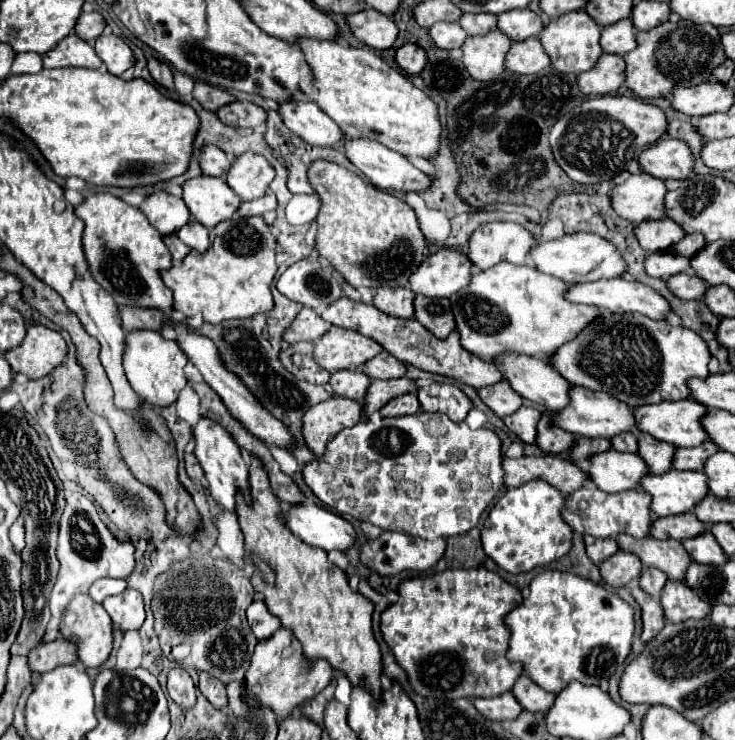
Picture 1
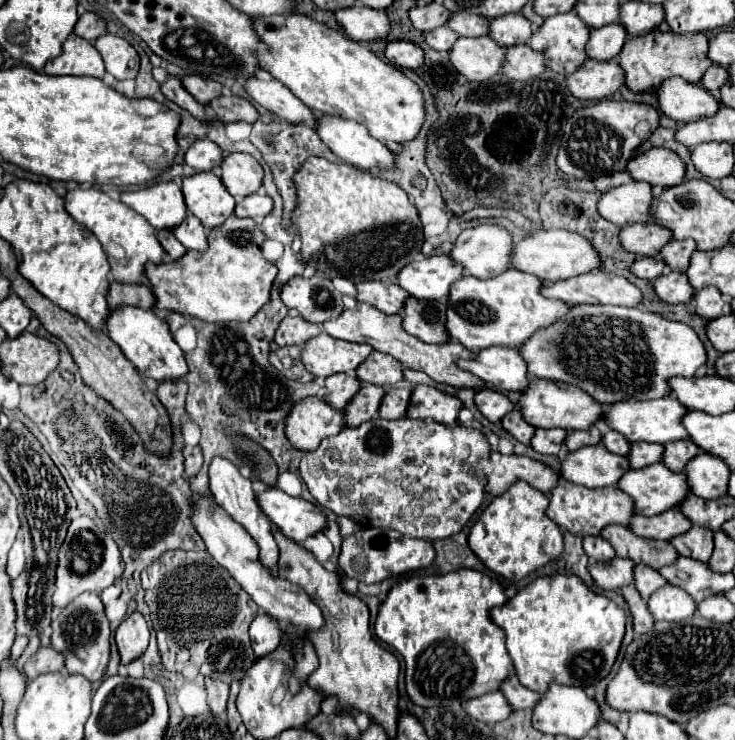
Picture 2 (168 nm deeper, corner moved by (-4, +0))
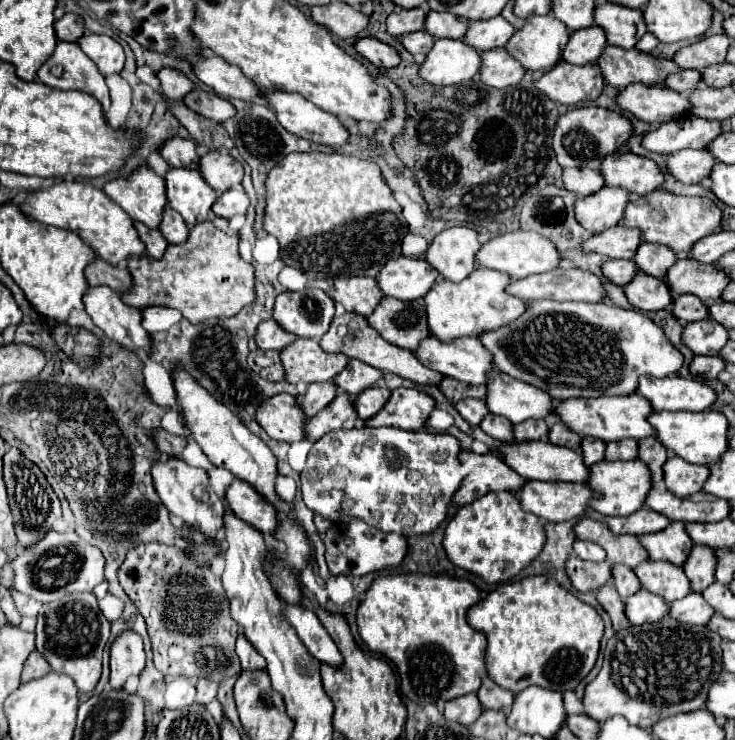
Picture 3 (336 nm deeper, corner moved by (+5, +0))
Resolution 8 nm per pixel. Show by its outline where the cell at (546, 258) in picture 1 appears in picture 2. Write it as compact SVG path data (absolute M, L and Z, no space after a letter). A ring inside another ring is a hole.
M541 230L537 234L529 234L527 238L523 238L521 242L515 244L513 258L509 264L513 268L533 274L545 282L565 280L565 278L573 278L573 276L601 268L601 260L597 256L597 252L593 250L593 246L579 234L567 232L567 230Z

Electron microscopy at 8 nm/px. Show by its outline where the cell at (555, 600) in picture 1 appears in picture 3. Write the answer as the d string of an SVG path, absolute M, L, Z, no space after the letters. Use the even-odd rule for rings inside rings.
M528 576L498 586L468 610L468 622L488 638L488 676L516 694L532 684L562 692L574 690L594 668L604 634L602 616L546 576Z

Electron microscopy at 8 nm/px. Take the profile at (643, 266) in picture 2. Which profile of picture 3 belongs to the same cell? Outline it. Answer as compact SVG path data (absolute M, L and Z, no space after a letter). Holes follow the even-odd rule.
M608 260L602 266L602 272L610 282L614 282L618 286L626 286L636 276L638 270L632 260Z

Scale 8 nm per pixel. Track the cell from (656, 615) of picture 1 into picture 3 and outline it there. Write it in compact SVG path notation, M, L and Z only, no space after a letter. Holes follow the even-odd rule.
M608 582L604 588L598 590L598 600L604 606L604 610L608 612L608 616L612 618L612 626L614 630L624 630L630 626L630 620L626 616L626 606L624 600L620 598L620 594L616 592L614 582Z

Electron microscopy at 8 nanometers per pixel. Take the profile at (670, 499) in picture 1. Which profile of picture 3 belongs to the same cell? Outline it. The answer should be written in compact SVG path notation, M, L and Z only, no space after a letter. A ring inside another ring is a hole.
M632 460L632 462L598 462L592 468L592 478L588 480L588 484L594 490L600 490L602 498L592 502L592 508L598 510L604 516L630 516L636 510L640 510L648 498L648 492L652 490L652 476L648 466L644 466L644 462Z

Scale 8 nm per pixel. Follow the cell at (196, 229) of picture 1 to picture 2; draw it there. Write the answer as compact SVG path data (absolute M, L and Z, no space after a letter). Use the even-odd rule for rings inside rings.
M187 214L185 222L181 222L173 230L173 234L189 250L205 250L207 248L207 230L193 214Z

